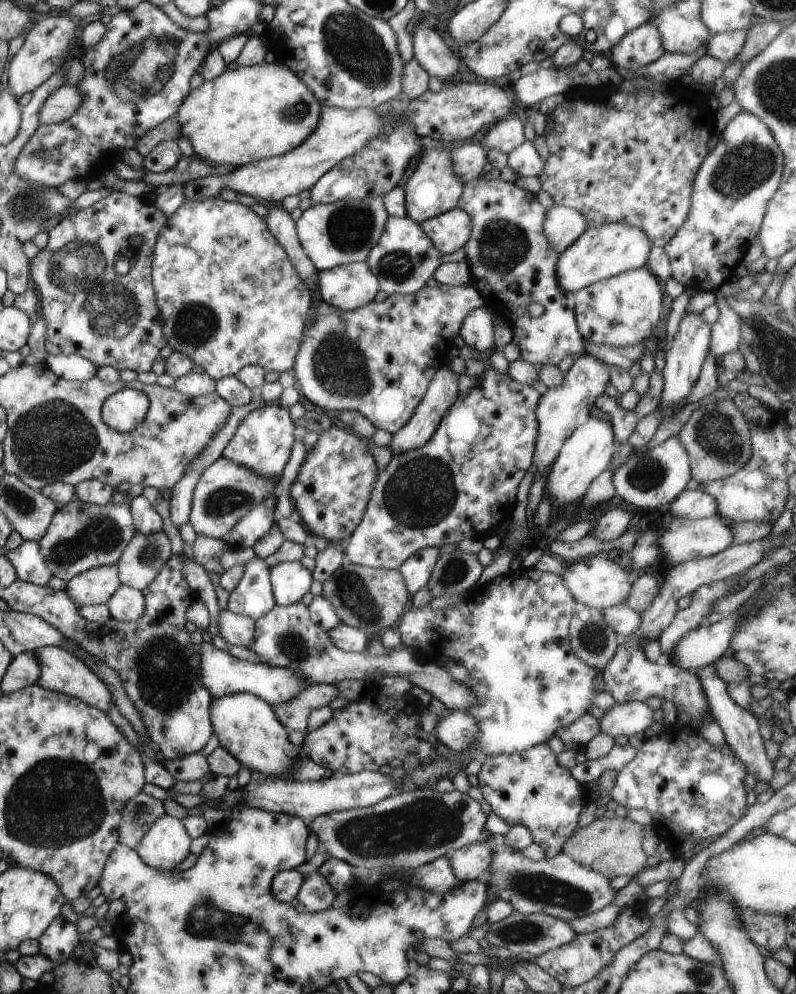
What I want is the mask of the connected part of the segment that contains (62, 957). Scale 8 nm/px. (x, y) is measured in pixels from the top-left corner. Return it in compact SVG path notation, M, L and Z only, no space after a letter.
M58 915L38 939L40 953L44 953L55 966L70 958L74 949L81 944L76 925Z

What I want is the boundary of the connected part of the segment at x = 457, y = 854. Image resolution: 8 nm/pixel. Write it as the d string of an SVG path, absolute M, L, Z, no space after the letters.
M492 836L482 843L478 842L460 847L449 855L451 869L462 883L481 878L485 872L490 869L492 858L491 854L493 853L489 846L490 843L492 843Z

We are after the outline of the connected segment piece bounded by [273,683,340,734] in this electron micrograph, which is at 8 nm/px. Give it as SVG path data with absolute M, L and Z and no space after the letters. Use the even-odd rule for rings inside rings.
M313 684L302 689L294 698L274 705L273 709L278 720L289 731L301 730L306 734L306 719L310 712L328 705L336 696L340 696L336 686Z

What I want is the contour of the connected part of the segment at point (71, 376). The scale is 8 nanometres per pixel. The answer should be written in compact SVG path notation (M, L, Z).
M49 355L46 358L47 366L56 376L67 381L86 382L98 372L97 366L87 358L80 355Z

